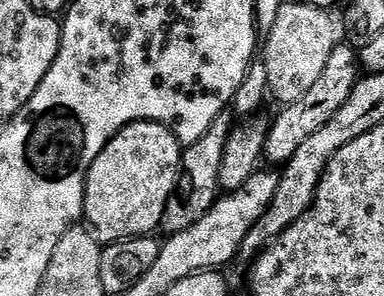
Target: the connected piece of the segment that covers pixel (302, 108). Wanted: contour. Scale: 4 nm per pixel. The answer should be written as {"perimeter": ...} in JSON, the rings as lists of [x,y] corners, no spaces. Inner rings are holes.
{"perimeter":[[[338,43],[331,51],[331,59],[323,75],[319,75],[319,83],[315,83],[315,87],[311,87],[311,91],[307,91],[303,99],[284,106],[280,110],[281,114],[277,118],[275,116],[272,118],[264,155],[264,160],[268,164],[270,161],[271,164],[277,165],[273,167],[283,167],[289,162],[291,155],[299,151],[299,146],[306,139],[311,139],[311,135],[315,135],[315,131],[326,125],[335,116],[335,111],[339,111],[339,107],[347,103],[347,98],[351,95],[351,91],[355,91],[359,80],[359,53],[352,44],[349,45]]]}

